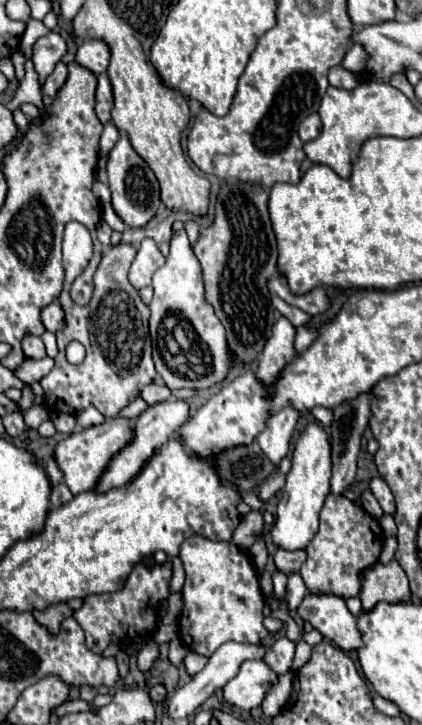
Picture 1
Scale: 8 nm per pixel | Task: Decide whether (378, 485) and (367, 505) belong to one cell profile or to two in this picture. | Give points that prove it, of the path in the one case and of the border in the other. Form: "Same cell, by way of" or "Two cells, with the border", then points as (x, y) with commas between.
Two cells, with the border (368, 489), (374, 494), (385, 514)

